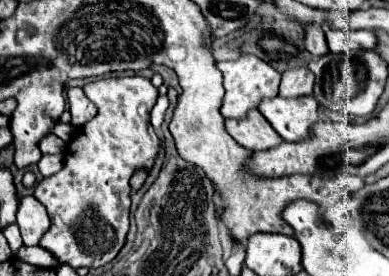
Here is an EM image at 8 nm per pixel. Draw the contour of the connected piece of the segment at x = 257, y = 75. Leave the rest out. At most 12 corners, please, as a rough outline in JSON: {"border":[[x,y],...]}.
{"border":[[255,55],[217,61],[221,115],[245,117],[277,95],[281,73]]}

